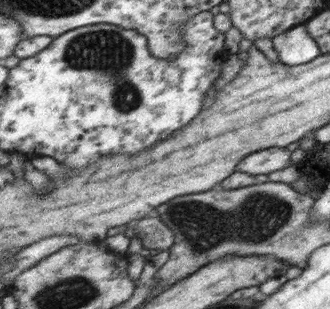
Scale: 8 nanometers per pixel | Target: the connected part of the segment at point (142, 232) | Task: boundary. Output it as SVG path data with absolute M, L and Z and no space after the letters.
M160 217L144 218L136 225L135 235L148 250L169 251L175 242L175 233Z

